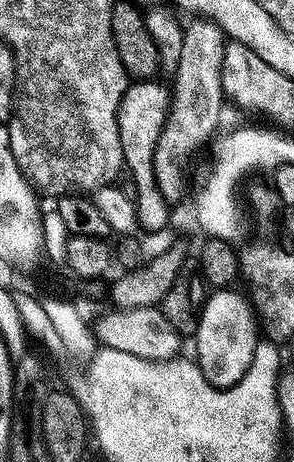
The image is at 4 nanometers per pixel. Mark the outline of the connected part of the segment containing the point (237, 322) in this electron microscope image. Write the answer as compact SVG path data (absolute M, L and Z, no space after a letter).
M219 289L215 295L206 300L203 305L203 314L199 317L199 330L193 336L195 342L195 355L199 367L203 370L203 376L213 386L226 389L235 387L249 373L249 369L255 360L255 354L261 342L261 327L257 322L257 312L246 294L238 295L235 289Z

